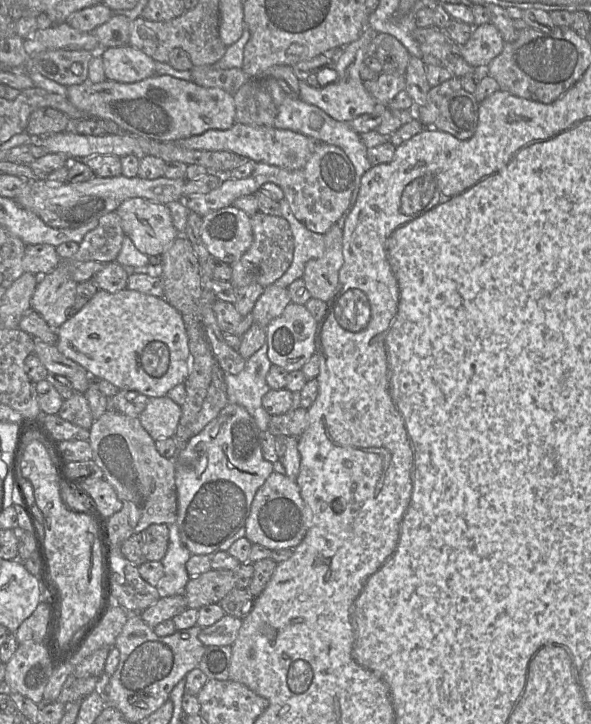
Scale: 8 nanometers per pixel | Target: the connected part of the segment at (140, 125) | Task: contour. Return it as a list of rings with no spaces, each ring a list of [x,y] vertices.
[[[154,75],[135,83],[120,83],[106,79],[100,83],[85,81],[67,87],[68,100],[86,117],[115,122],[123,133],[138,135],[162,143],[201,135],[208,130],[229,130],[236,122],[234,95],[221,88],[206,88],[192,81],[168,75]]]

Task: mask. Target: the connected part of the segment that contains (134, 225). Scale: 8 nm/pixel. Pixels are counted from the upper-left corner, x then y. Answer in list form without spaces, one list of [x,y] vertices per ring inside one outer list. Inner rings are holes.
[[[130,198],[116,209],[116,213],[124,234],[147,256],[162,255],[179,235],[164,204]]]

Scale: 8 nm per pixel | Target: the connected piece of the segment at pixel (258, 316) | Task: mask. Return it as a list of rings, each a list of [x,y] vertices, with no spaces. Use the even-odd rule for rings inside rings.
[[[275,284],[265,287],[252,310],[254,323],[266,328],[290,303],[291,298],[287,288]]]

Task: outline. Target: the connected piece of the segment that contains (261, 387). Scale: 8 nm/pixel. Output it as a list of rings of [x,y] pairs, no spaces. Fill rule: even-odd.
[[[265,342],[248,360],[244,369],[236,375],[225,373],[224,382],[228,402],[243,406],[255,420],[260,431],[268,430],[270,415],[262,405],[263,396],[270,390],[266,381],[272,363]]]

